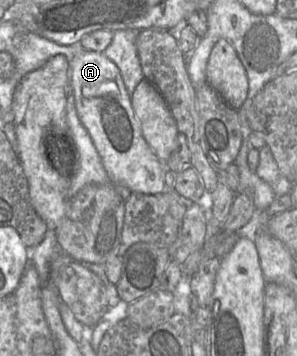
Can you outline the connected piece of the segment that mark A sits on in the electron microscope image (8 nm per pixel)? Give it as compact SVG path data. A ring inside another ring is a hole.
M85 49L79 51L69 62L69 83L73 88L78 118L88 131L110 181L131 192L151 195L163 193L166 190L166 164L158 159L142 135L140 123L131 104L131 95L126 90L118 67L103 52Z

